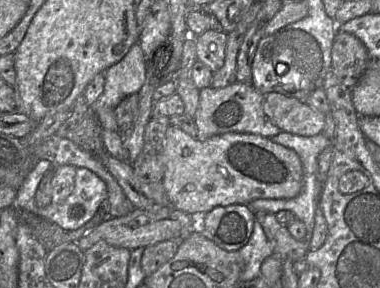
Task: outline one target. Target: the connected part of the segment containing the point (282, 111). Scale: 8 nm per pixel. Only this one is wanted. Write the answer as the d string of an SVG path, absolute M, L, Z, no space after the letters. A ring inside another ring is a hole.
M271 92L264 95L264 103L273 123L284 132L314 136L324 131L326 125L324 115L306 102Z

